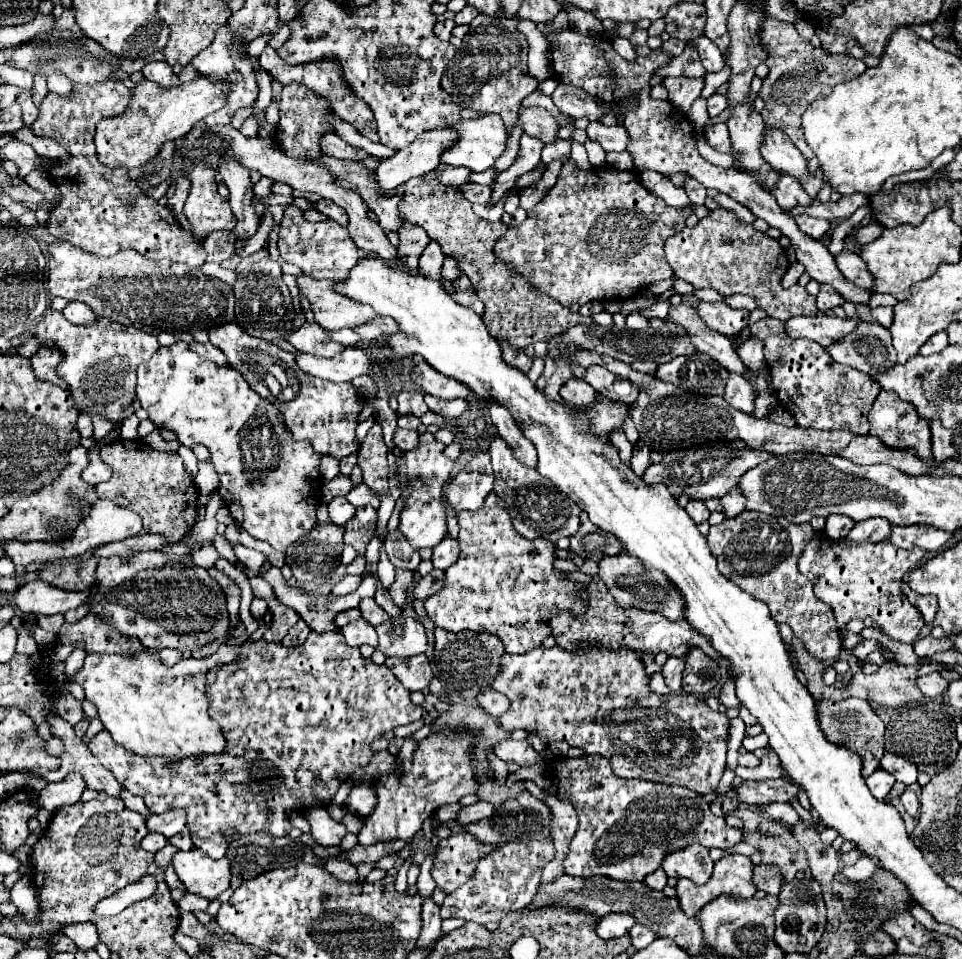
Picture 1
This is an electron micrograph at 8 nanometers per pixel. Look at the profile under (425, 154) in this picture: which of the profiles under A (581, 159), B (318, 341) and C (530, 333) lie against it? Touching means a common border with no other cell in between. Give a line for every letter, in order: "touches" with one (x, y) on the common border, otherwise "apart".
A: apart
B: apart
C: touches (404, 182)

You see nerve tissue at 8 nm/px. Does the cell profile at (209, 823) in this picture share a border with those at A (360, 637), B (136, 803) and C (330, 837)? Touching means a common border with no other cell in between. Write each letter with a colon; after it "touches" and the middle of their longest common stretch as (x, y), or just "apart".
A: touches (346, 641)
B: touches (142, 799)
C: touches (313, 806)

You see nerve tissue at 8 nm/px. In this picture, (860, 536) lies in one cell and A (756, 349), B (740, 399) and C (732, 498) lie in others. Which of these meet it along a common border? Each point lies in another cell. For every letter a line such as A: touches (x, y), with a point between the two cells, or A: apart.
A: apart
B: apart
C: apart

